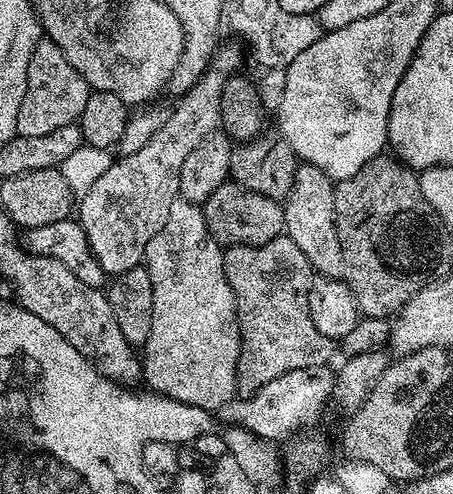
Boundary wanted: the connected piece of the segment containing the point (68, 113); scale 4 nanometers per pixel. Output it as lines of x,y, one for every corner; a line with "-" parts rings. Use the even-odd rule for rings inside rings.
51,41
38,42
35,52
31,52
31,64
27,64
27,92
23,92
23,104
19,104
17,117
17,134
20,136
43,136
46,132
55,132
55,128
63,128
63,124
71,124
80,119
83,107
87,104
89,85
67,64
67,56
59,52
59,48

